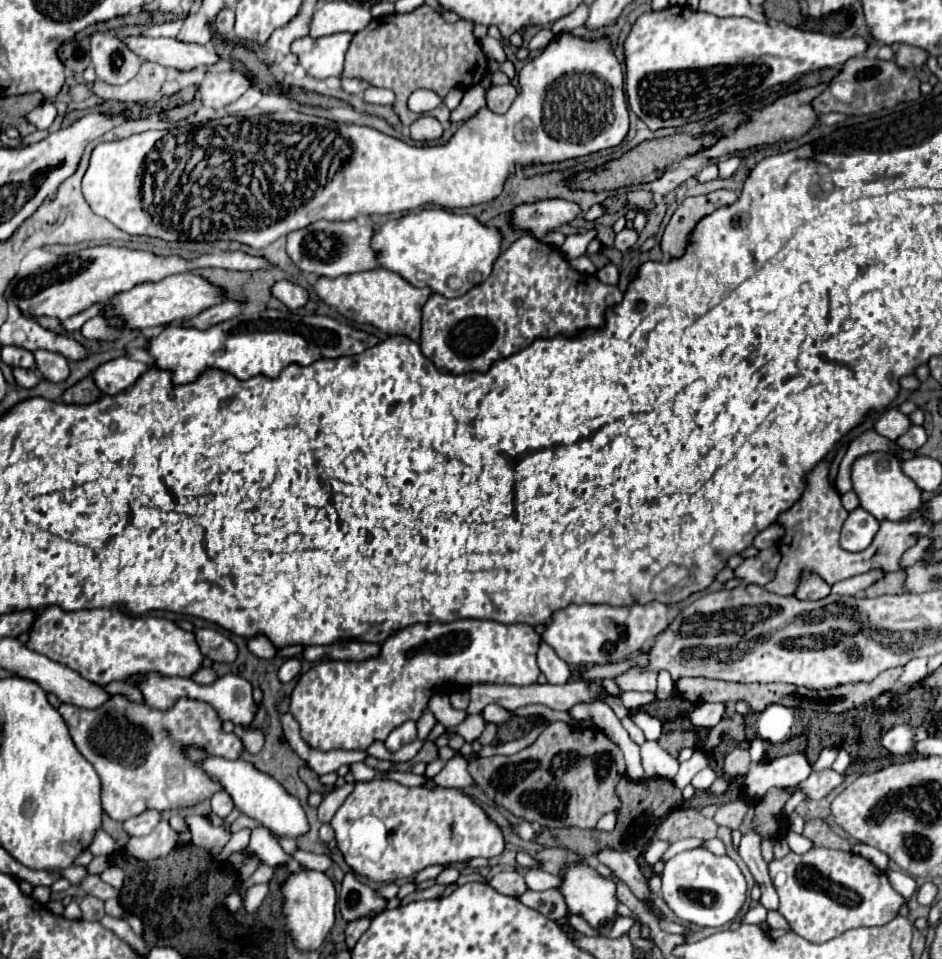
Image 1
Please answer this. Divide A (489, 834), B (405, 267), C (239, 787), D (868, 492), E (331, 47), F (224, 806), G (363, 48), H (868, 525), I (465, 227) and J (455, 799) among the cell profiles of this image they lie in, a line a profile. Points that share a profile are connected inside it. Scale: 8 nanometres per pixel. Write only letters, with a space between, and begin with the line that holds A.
A J
B I
C
D
E
F
G
H

